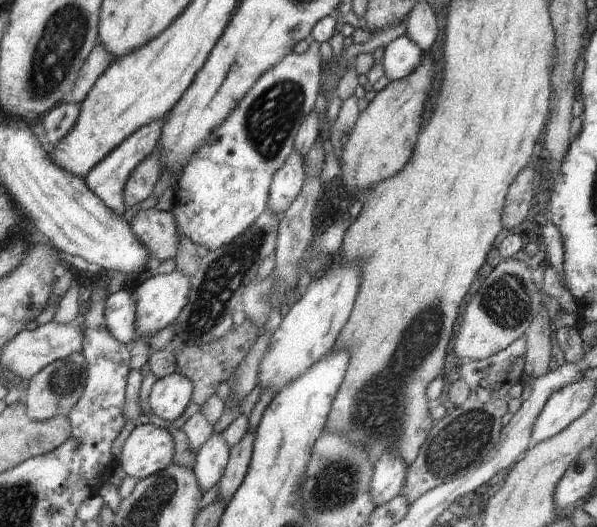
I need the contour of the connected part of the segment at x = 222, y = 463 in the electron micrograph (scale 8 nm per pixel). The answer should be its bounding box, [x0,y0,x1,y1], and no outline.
[192,433,230,494]

